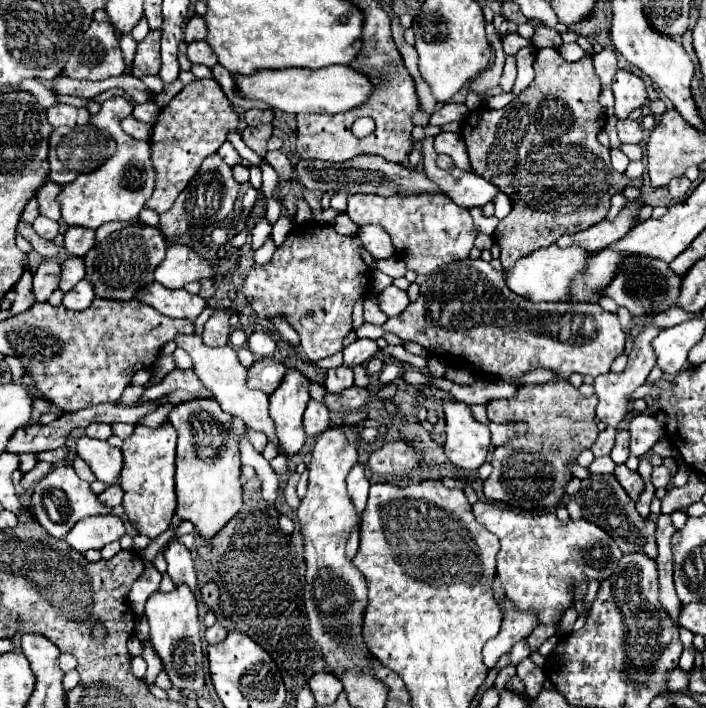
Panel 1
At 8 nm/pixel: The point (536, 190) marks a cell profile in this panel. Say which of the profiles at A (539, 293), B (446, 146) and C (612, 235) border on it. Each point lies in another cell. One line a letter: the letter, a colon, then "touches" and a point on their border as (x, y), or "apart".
A: touches (526, 255)
B: touches (466, 152)
C: touches (581, 230)

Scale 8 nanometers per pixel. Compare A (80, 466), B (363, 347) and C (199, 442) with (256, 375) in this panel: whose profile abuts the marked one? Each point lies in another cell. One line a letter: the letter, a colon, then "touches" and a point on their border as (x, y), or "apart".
A: apart
B: apart
C: apart

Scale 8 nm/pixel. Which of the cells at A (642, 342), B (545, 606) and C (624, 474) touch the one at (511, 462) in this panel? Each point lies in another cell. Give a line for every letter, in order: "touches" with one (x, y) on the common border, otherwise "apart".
A: touches (596, 403)
B: touches (518, 512)
C: apart

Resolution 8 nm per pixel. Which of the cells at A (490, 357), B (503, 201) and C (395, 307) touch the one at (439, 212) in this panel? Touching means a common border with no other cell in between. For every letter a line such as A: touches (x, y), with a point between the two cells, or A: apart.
A: touches (448, 263)
B: apart
C: apart

